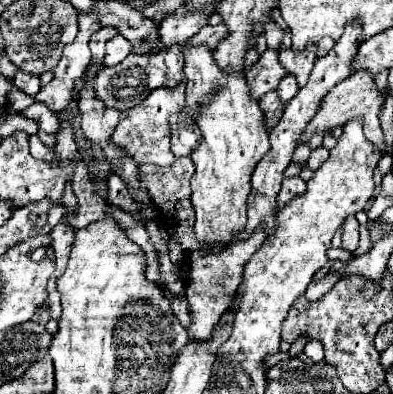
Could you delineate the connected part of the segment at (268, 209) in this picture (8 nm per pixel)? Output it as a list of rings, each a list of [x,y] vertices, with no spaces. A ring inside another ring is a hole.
[[[349,22],[345,26],[345,32],[343,36],[335,42],[335,46],[329,50],[329,54],[321,56],[315,60],[315,66],[311,70],[311,76],[309,76],[309,82],[305,84],[305,88],[301,88],[297,92],[297,96],[287,104],[281,120],[269,130],[269,142],[271,142],[271,150],[265,154],[265,158],[257,164],[255,172],[253,172],[253,188],[251,188],[251,194],[249,194],[249,220],[247,220],[247,226],[243,230],[243,234],[239,234],[237,238],[233,240],[243,240],[249,236],[249,232],[253,232],[261,222],[273,230],[275,228],[275,200],[277,200],[277,194],[281,190],[281,180],[283,180],[283,170],[291,164],[291,156],[293,156],[293,150],[297,146],[297,138],[301,136],[301,132],[305,130],[307,122],[313,118],[313,114],[317,112],[319,108],[319,102],[323,100],[323,96],[327,94],[327,90],[331,90],[335,86],[335,82],[341,82],[345,80],[349,74],[351,74],[351,68],[349,68],[349,62],[351,58],[357,54],[357,48],[359,48],[359,38],[361,34],[361,26],[359,22]]]

